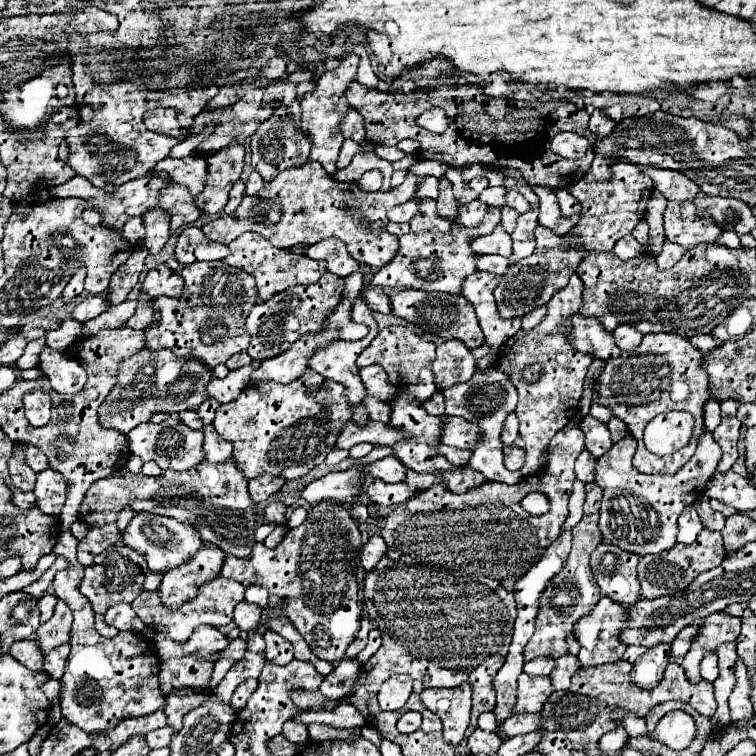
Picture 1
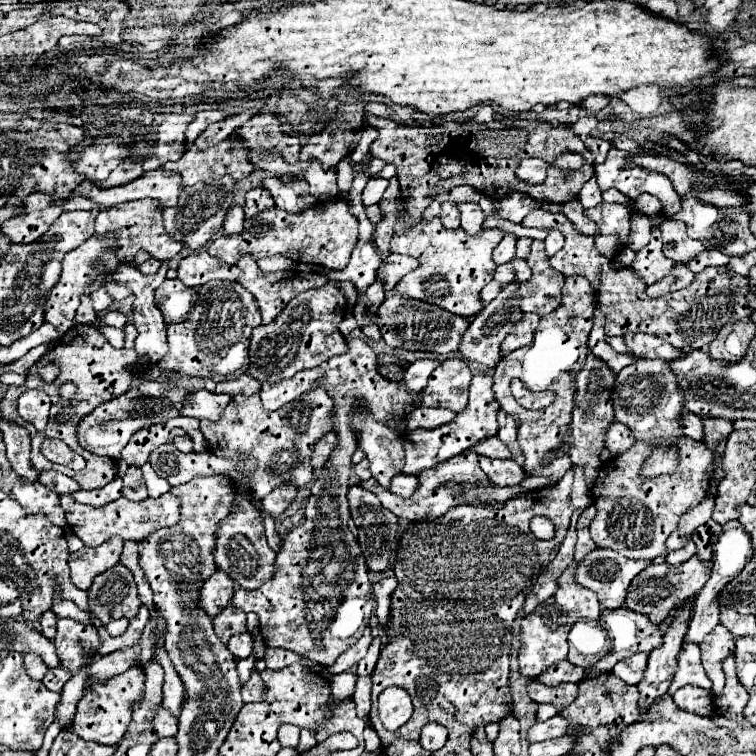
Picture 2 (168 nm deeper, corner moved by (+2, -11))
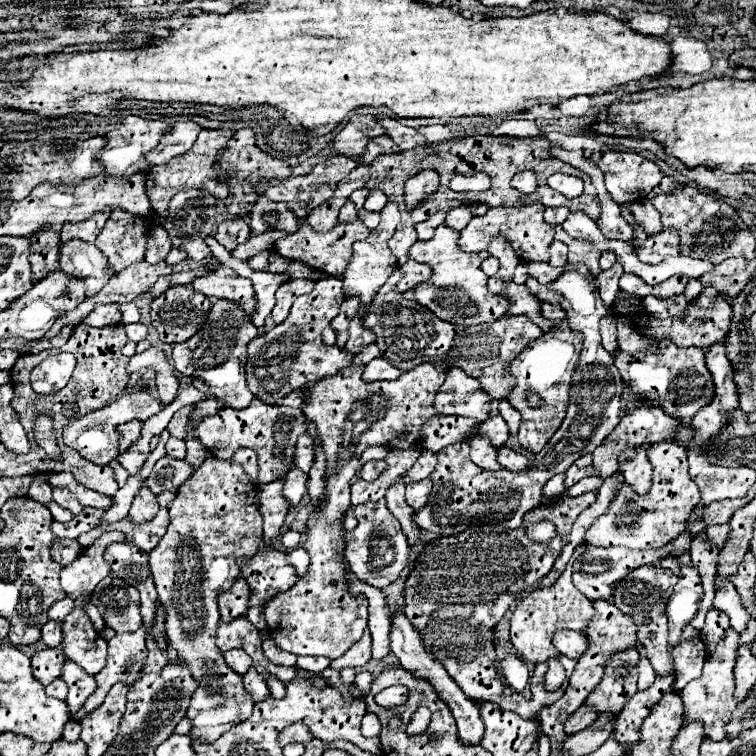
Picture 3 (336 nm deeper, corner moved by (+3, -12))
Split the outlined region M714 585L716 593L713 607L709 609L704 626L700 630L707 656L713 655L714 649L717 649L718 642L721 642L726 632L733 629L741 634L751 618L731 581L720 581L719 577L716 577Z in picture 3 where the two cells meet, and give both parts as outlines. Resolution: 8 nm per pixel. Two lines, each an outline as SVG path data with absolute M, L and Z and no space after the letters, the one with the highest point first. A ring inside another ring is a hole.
M716 577L714 585L713 607L726 614L730 618L731 629L741 634L747 628L751 615L745 611L737 589L731 581L720 581L719 577Z
M711 607L706 616L704 626L700 630L701 641L704 644L706 655L713 655L718 642L730 631L730 618L723 612Z

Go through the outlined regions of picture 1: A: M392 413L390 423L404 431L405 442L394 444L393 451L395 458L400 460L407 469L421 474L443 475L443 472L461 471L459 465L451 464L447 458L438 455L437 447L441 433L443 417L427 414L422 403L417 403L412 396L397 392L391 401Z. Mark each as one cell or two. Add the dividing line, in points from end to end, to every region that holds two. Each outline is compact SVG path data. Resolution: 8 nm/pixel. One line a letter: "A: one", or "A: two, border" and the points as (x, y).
A: one

